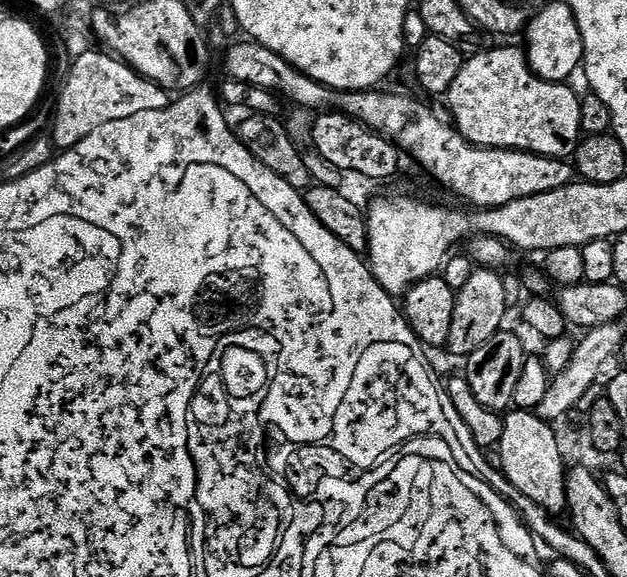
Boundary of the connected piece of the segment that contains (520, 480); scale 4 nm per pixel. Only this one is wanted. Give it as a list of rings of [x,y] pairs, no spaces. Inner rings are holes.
[[[513,410],[504,417],[503,438],[499,445],[501,462],[499,468],[504,472],[511,486],[531,498],[550,514],[564,513],[565,478],[567,465],[562,458],[557,441],[559,432],[550,421],[538,416],[533,410]]]

